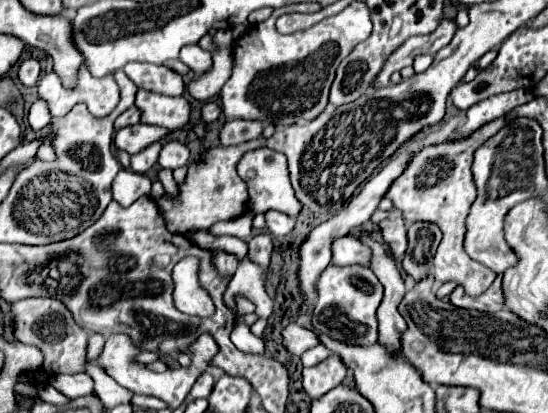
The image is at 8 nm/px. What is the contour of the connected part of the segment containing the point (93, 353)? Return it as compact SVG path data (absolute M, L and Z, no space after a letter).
M90 334L90 342L88 342L88 358L90 360L98 360L102 348L104 348L106 338L102 338L100 334Z

